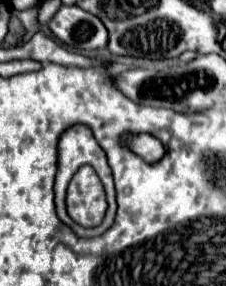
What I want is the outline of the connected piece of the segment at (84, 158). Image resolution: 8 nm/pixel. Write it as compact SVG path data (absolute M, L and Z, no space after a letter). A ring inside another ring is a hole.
M75 125L75 127L69 127L63 135L61 135L61 141L59 141L59 171L57 171L57 179L55 179L55 205L57 205L57 215L63 223L67 223L79 237L97 237L101 235L103 231L107 231L111 225L113 225L113 219L115 219L115 209L117 209L117 203L115 203L115 189L113 189L113 179L111 179L111 169L107 165L107 157L105 157L105 151L97 145L93 133L89 127L85 125ZM83 165L91 165L97 173L97 177L101 179L103 187L105 187L105 193L107 193L107 201L109 201L109 207L107 207L107 213L105 213L105 219L101 225L97 227L83 227L79 223L75 223L69 215L67 215L67 209L65 209L65 195L67 195L67 185L71 181L71 177L79 171L79 167Z

